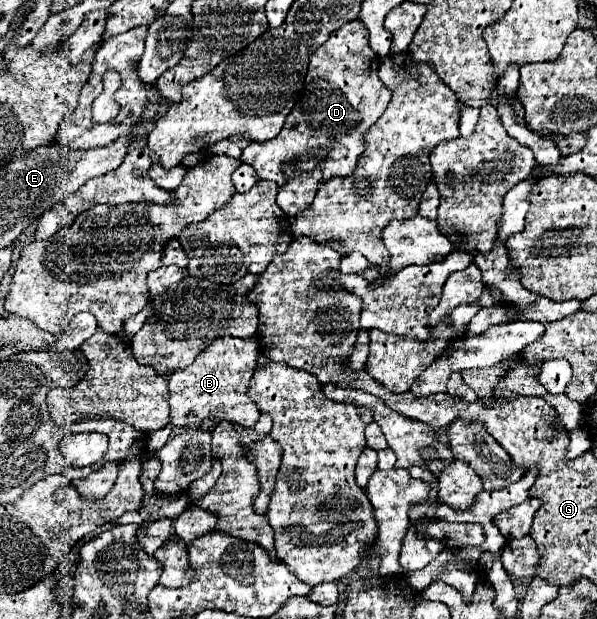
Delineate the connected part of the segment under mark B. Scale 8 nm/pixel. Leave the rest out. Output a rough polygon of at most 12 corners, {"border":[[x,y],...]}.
{"border":[[225,336],[169,376],[173,426],[259,420],[259,346]]}

